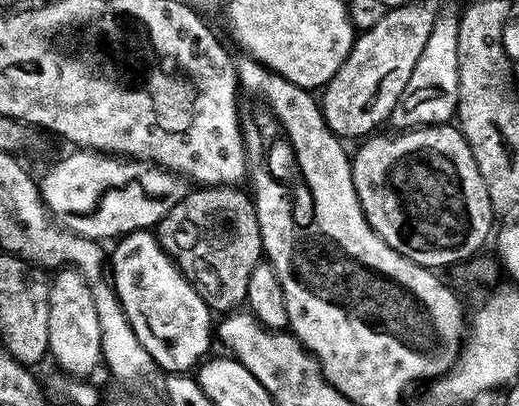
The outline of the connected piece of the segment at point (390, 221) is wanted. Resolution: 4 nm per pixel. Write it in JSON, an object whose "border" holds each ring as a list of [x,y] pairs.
{"border":[[[439,125],[390,133],[394,135],[382,134],[367,138],[363,142],[367,143],[358,152],[353,152],[350,165],[356,197],[368,225],[372,225],[375,233],[392,245],[396,253],[416,261],[422,267],[439,269],[475,258],[481,252],[478,250],[485,245],[486,238],[489,235],[491,238],[496,212],[488,197],[484,177],[480,177],[476,157],[472,157],[472,149],[461,130],[454,125]]]}

